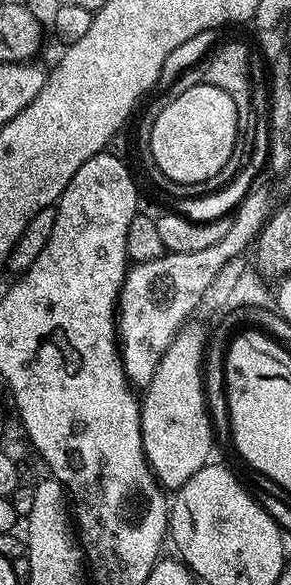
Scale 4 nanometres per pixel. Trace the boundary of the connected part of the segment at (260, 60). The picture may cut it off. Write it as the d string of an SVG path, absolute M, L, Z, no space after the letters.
M253 44L248 46L249 53L249 67L250 77L253 81L252 92L255 97L254 108L257 110L256 125L254 129L254 143L251 146L250 157L247 159L246 164L235 175L233 181L227 183L225 186L213 191L207 195L202 195L199 198L187 198L180 199L176 202L175 209L180 215L185 216L187 219L191 219L198 223L203 223L205 220L217 220L226 218L229 214L232 214L235 208L238 207L240 201L248 194L254 183L258 180L257 175L266 168L269 157L270 147L270 82L269 75L269 63L265 61L265 55L262 49Z

